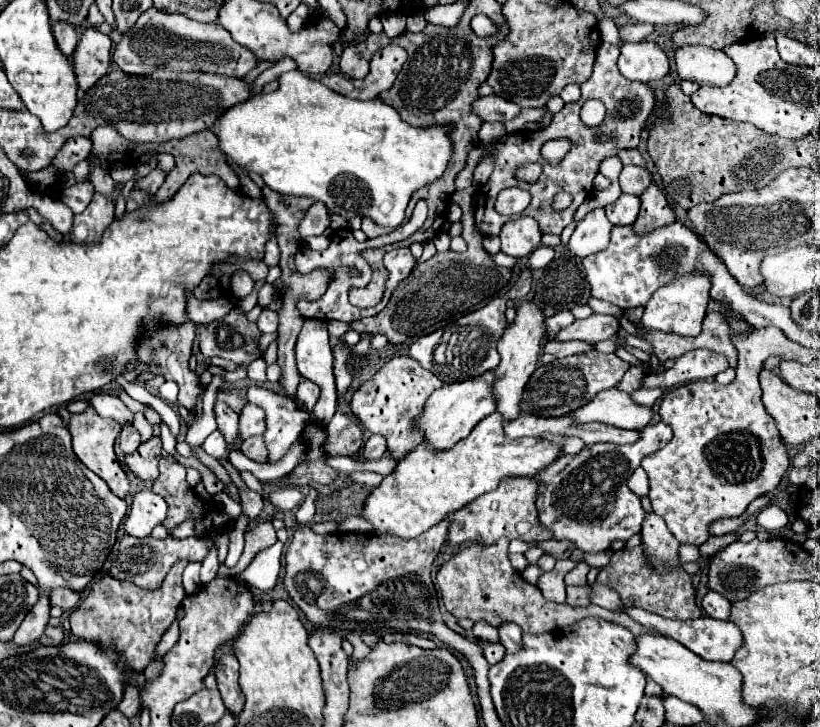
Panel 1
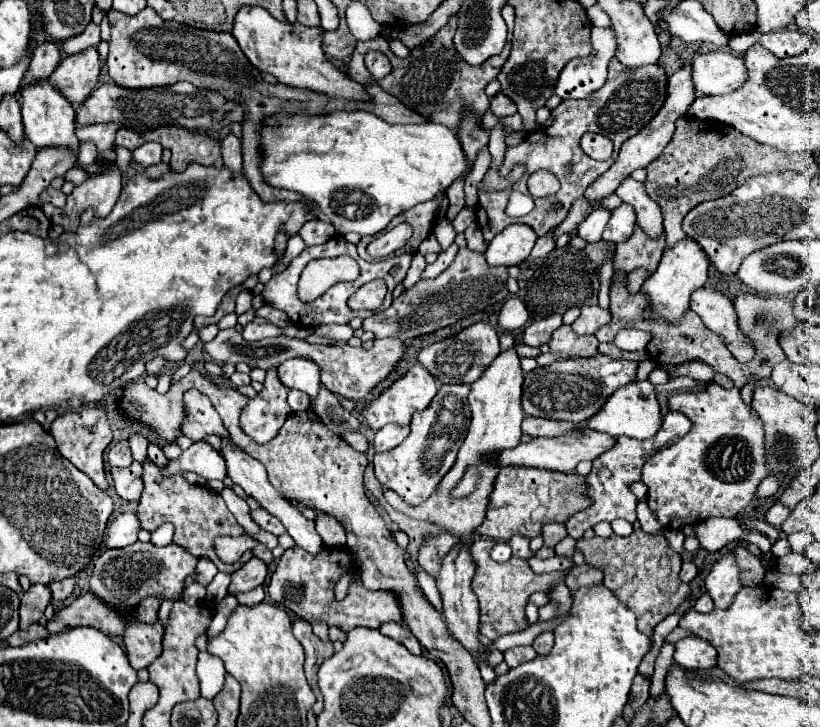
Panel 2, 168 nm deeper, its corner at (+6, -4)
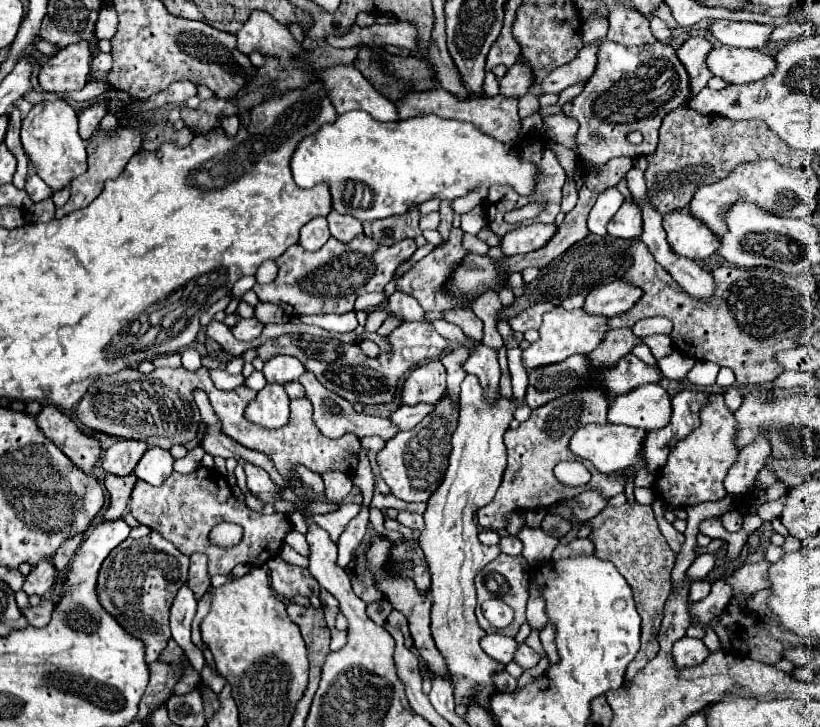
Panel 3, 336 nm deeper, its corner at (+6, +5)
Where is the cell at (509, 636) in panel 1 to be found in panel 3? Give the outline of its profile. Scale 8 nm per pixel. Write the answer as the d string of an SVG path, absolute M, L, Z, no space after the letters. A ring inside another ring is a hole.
M521 644L519 648L517 648L517 654L515 654L515 662L523 668L523 670L527 670L527 668L533 668L537 662L539 662L541 658L539 658L539 654L533 650L533 648L529 648L527 644Z

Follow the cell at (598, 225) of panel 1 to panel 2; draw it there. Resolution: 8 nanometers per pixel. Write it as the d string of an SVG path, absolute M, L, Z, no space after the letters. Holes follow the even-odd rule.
M597 209L593 211L587 219L583 219L577 227L577 235L585 239L587 243L595 243L601 239L601 233L609 221L609 211L607 209Z

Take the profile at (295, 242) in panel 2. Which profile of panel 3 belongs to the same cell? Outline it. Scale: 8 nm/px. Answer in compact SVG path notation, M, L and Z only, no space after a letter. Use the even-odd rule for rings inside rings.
M269 260L265 264L261 264L255 272L255 278L259 284L269 284L271 280L275 280L275 276L277 276L277 264L269 262Z

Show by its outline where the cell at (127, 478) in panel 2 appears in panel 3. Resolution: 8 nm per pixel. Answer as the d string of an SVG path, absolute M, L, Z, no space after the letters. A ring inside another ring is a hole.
M107 474L103 484L109 492L109 506L105 510L105 516L103 520L115 520L115 518L121 518L127 504L129 504L129 496L133 492L133 486L135 486L137 478L135 474L129 474L129 476L111 476Z

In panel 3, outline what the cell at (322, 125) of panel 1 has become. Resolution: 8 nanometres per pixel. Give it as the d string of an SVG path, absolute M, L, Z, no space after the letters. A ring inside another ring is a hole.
M347 112L337 118L335 124L321 126L315 134L307 136L291 158L291 170L297 186L311 188L319 182L327 182L333 196L333 210L349 214L359 220L379 220L399 216L413 206L419 206L431 198L455 200L481 184L511 186L519 196L535 194L535 174L539 168L523 160L519 152L493 136L487 136L471 122L445 120L439 116L419 116L401 122L377 122L367 112Z

